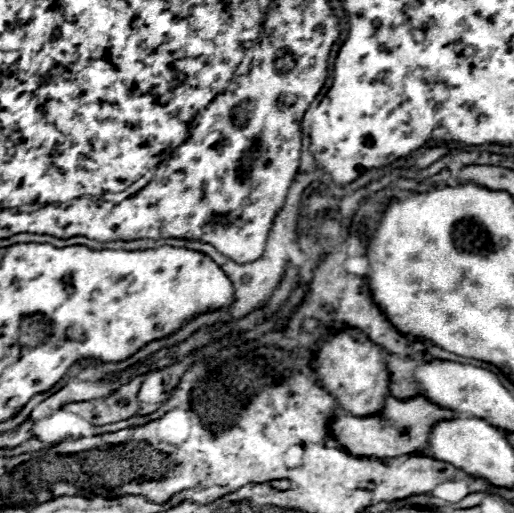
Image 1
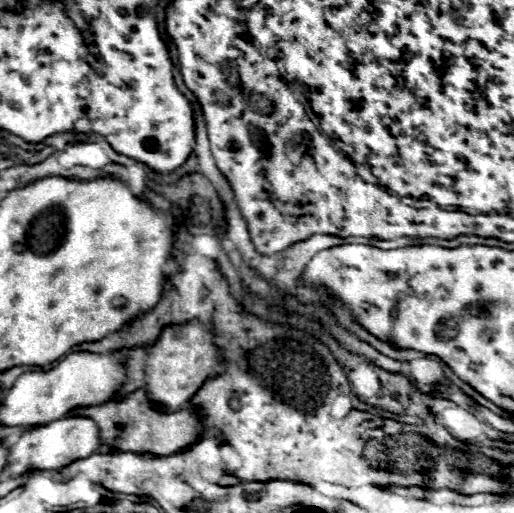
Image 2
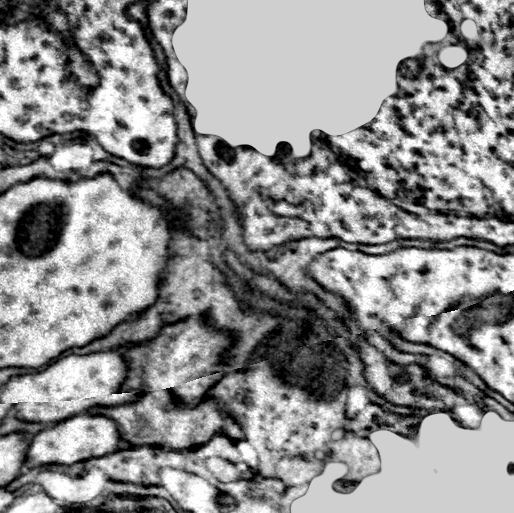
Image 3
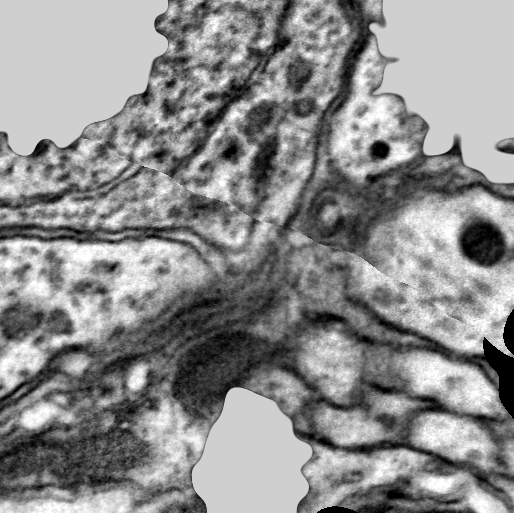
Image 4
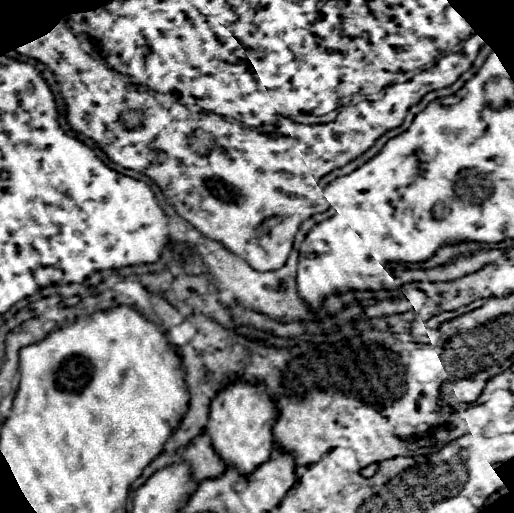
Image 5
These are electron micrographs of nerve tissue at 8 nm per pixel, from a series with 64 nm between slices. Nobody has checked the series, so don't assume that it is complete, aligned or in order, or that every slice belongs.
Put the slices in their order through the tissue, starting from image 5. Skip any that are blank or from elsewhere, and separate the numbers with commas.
5, 1, 4, 2, 3

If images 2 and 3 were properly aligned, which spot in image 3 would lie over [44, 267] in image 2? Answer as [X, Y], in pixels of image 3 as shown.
[32, 269]

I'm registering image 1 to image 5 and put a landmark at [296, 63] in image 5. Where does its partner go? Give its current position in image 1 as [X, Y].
[116, 131]

